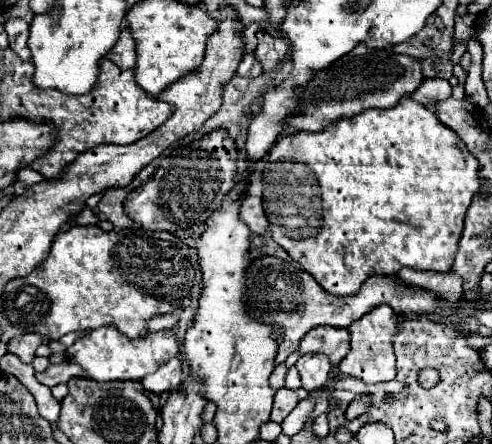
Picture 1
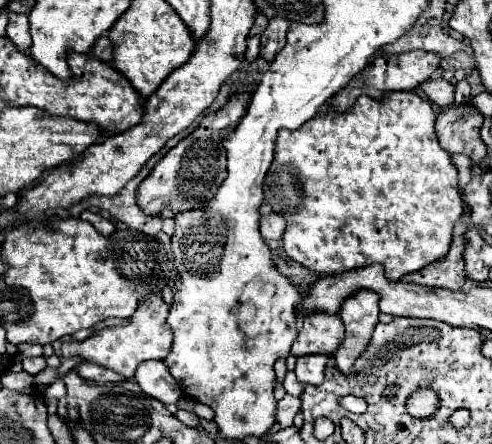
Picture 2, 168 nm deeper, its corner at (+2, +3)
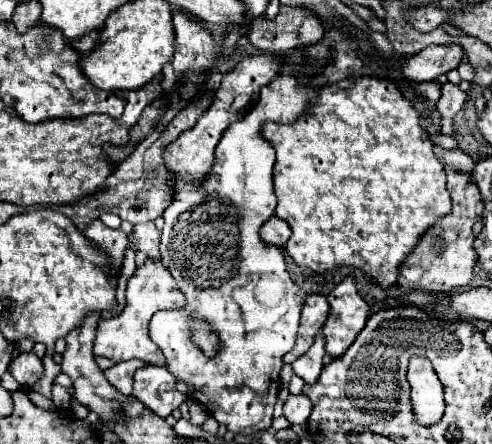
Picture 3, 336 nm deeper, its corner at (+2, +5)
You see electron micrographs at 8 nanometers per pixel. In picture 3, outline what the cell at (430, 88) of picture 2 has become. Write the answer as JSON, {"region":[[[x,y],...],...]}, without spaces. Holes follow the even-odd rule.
{"region":[[[445,83],[441,87],[441,99],[437,101],[437,109],[441,113],[443,125],[451,125],[453,123],[453,117],[455,117],[457,111],[463,109],[465,99],[467,99],[467,93],[461,91],[457,85]]]}

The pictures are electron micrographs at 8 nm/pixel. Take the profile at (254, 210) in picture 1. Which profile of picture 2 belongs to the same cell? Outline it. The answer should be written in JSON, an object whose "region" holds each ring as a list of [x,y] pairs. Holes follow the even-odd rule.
{"region":[[[263,203],[259,207],[259,213],[261,213],[261,219],[259,219],[259,231],[265,239],[281,239],[283,231],[285,231],[285,221],[283,217],[275,215],[273,209],[269,207],[269,203]]]}

